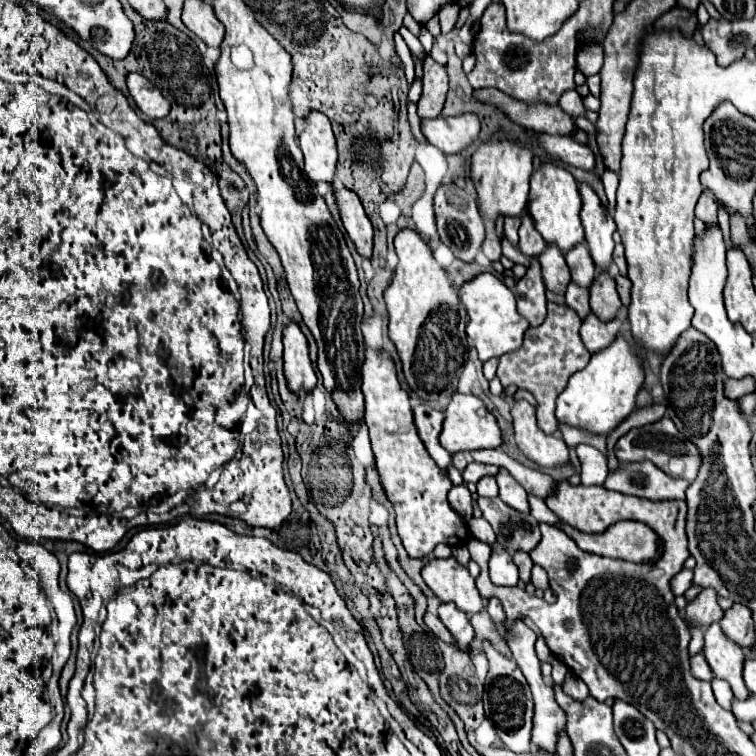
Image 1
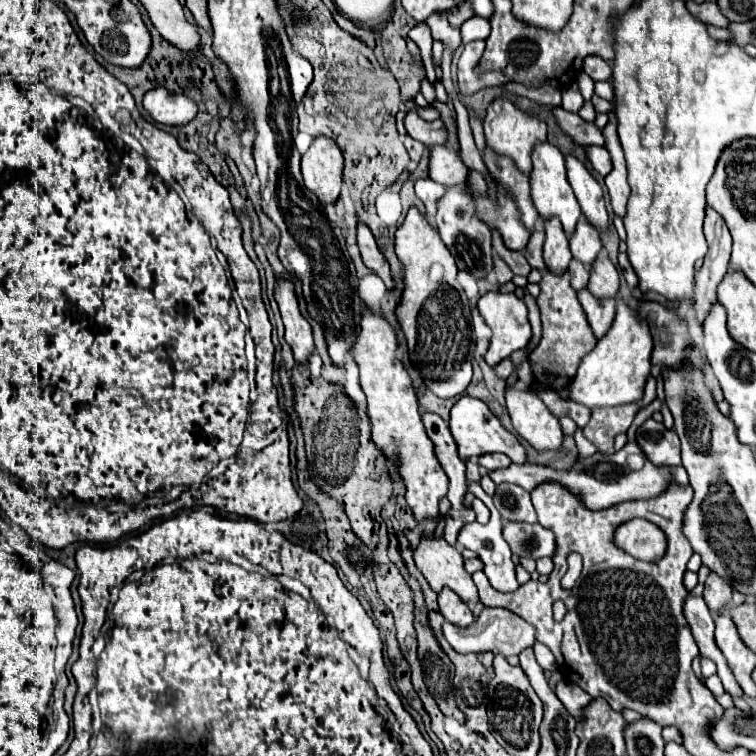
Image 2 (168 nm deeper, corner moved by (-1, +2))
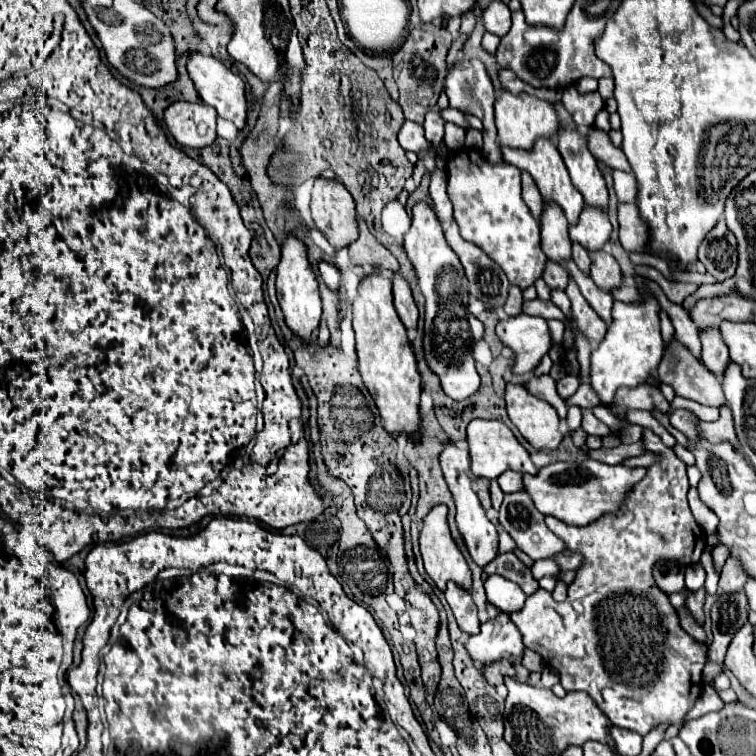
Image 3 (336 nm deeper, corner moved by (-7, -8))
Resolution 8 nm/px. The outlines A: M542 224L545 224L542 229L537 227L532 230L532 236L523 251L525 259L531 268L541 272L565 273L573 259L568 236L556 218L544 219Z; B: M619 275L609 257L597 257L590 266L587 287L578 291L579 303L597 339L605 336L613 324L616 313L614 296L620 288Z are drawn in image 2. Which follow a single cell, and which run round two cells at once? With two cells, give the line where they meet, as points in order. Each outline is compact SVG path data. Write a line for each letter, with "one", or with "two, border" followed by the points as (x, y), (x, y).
A: two, border (542, 229), (544, 239), (541, 253), (546, 270)
B: two, border (587, 287), (598, 298), (613, 299)

